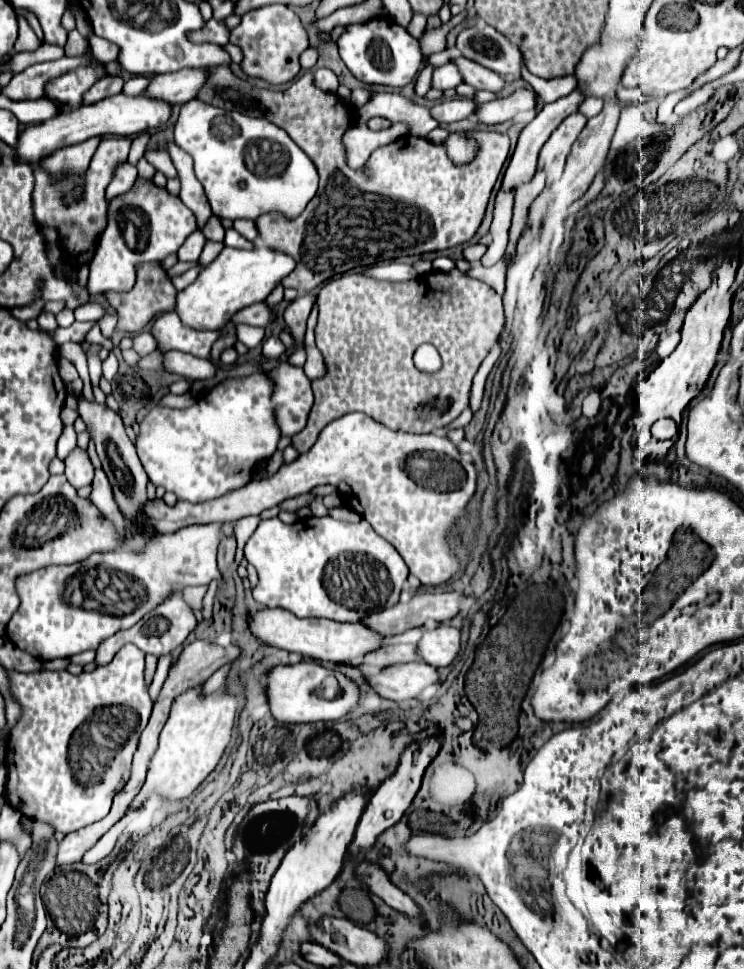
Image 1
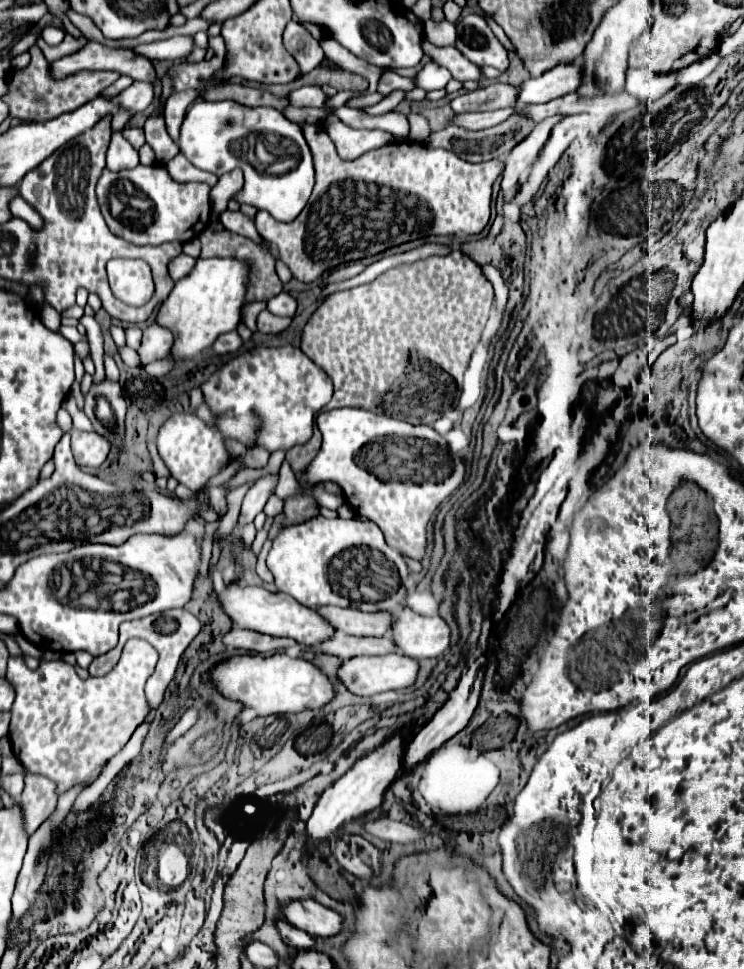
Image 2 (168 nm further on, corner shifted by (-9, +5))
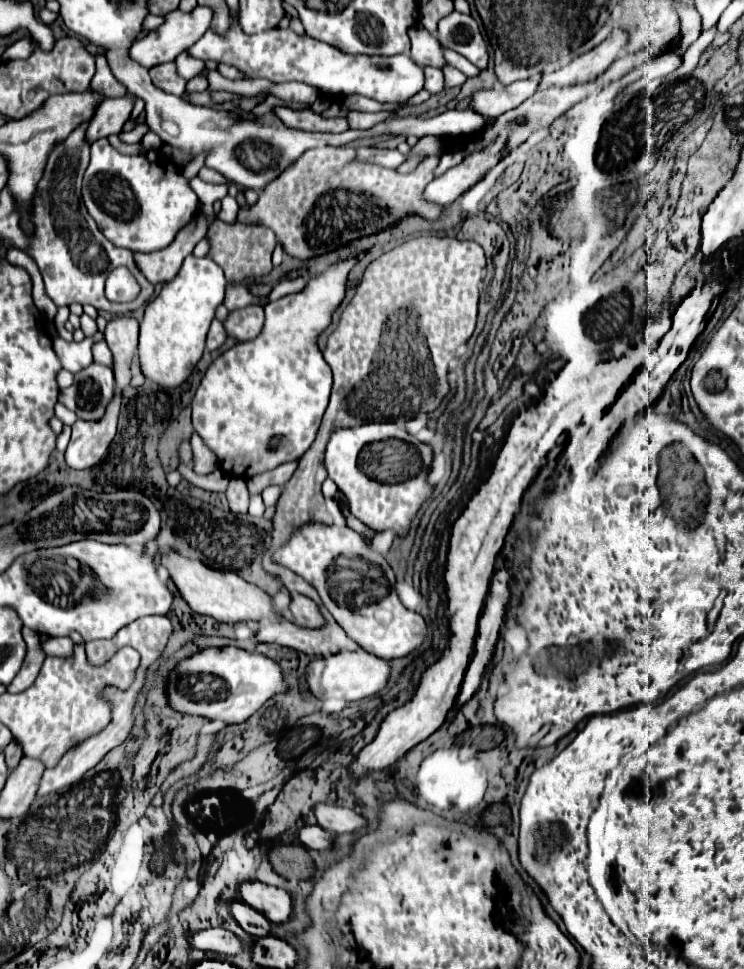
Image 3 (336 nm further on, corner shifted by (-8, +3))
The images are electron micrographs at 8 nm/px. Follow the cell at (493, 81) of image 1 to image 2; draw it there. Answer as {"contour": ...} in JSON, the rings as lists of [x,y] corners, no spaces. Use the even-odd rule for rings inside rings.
{"contour":[[[423,40],[423,52],[427,52],[433,58],[433,62],[445,66],[453,74],[453,78],[457,78],[461,82],[467,82],[467,80],[479,82],[483,78],[481,68],[477,68],[473,62],[469,62],[469,58],[465,58],[455,46],[435,48]]]}

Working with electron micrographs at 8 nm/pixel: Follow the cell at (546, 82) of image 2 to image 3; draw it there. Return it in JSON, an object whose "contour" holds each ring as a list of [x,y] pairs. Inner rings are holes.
{"contour":[[[614,28],[612,34],[600,46],[574,58],[570,64],[566,64],[560,70],[544,74],[542,82],[554,84],[554,86],[572,86],[572,84],[592,82],[602,72],[606,72],[608,66],[622,54],[624,44],[628,44],[628,32],[624,32],[622,28]]]}

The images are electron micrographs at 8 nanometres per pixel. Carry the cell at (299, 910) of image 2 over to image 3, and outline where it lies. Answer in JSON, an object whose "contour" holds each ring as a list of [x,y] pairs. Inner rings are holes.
{"contour":[[[254,880],[254,882],[244,882],[238,888],[238,896],[242,902],[248,902],[254,910],[264,914],[270,922],[278,924],[292,916],[290,894],[282,888],[268,886]]]}

